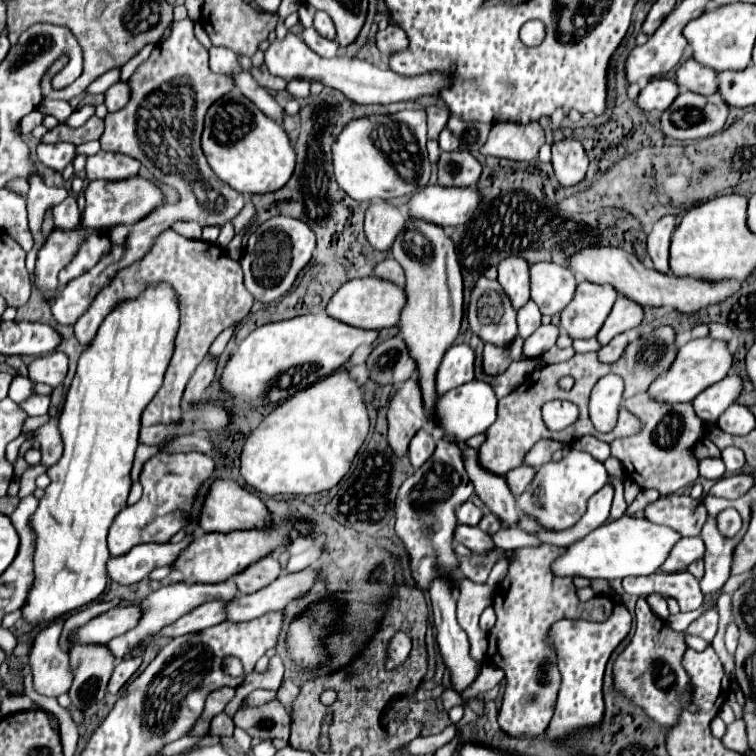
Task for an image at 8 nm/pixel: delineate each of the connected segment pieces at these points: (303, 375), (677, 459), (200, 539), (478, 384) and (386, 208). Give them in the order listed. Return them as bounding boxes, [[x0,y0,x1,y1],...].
[[222,313,378,405],[610,393,704,495],[172,521,292,583],[436,379,498,441],[364,201,406,251]]

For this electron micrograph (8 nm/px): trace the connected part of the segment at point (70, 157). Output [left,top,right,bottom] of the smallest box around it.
[36,142,76,173]

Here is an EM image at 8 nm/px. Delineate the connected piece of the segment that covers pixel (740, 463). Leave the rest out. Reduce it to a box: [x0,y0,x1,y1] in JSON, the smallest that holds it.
[722,447,746,473]

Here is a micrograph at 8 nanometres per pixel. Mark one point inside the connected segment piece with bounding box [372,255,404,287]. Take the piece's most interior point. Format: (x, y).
(388, 269)

